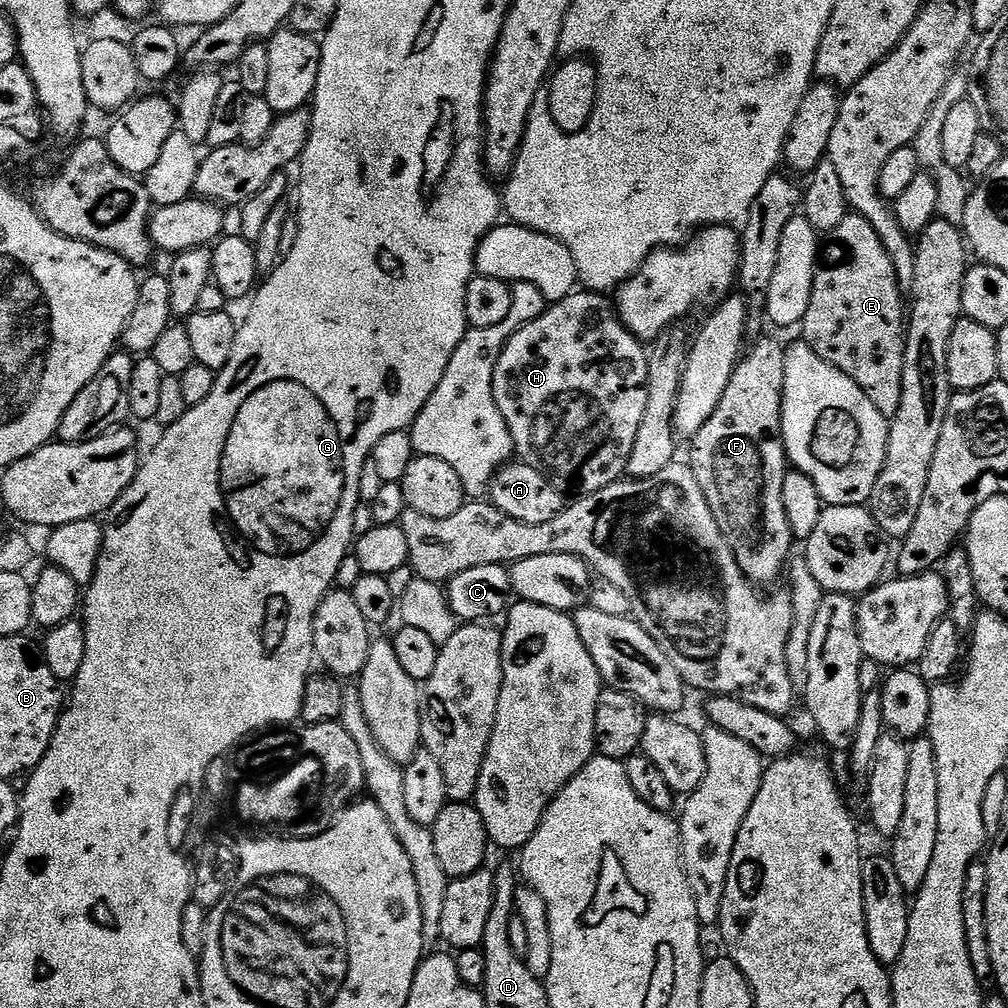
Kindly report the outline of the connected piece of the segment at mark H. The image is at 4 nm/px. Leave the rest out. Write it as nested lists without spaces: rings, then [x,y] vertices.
[[[576,290],[564,300],[553,303],[538,318],[534,318],[534,322],[522,326],[522,330],[512,335],[510,342],[506,342],[494,370],[494,398],[498,410],[502,410],[502,418],[506,418],[515,455],[523,463],[534,466],[534,470],[541,472],[559,492],[565,494],[591,494],[616,483],[627,473],[630,454],[634,450],[634,438],[638,438],[638,426],[642,426],[642,414],[646,414],[648,357],[645,345],[620,321],[620,313],[607,295]]]

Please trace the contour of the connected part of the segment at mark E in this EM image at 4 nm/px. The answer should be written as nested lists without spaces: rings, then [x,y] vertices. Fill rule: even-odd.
[[[848,215],[842,226],[835,228],[823,245],[822,266],[817,267],[814,274],[814,290],[810,294],[810,306],[806,309],[802,325],[802,339],[812,347],[814,354],[818,354],[818,358],[849,376],[888,421],[896,417],[898,406],[902,406],[906,300],[900,295],[902,289],[894,262],[890,262],[890,254],[886,254],[882,238],[874,234],[874,226],[870,226],[866,218]]]

